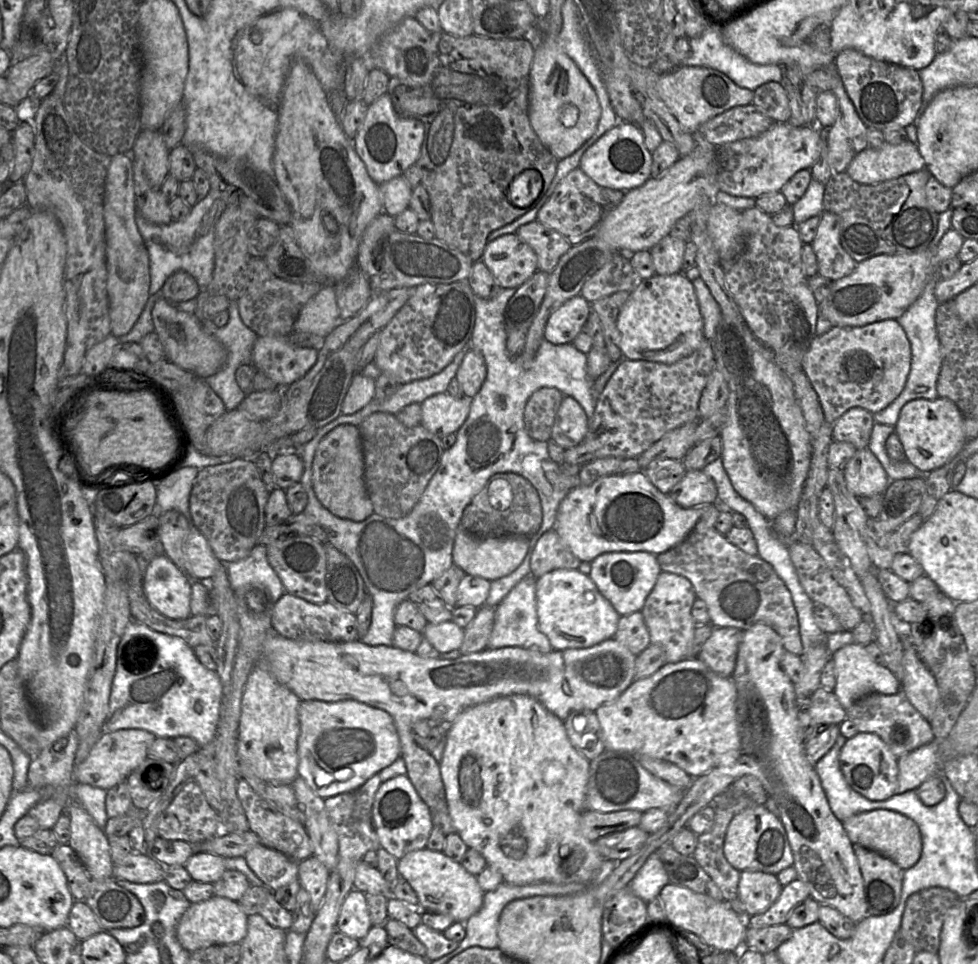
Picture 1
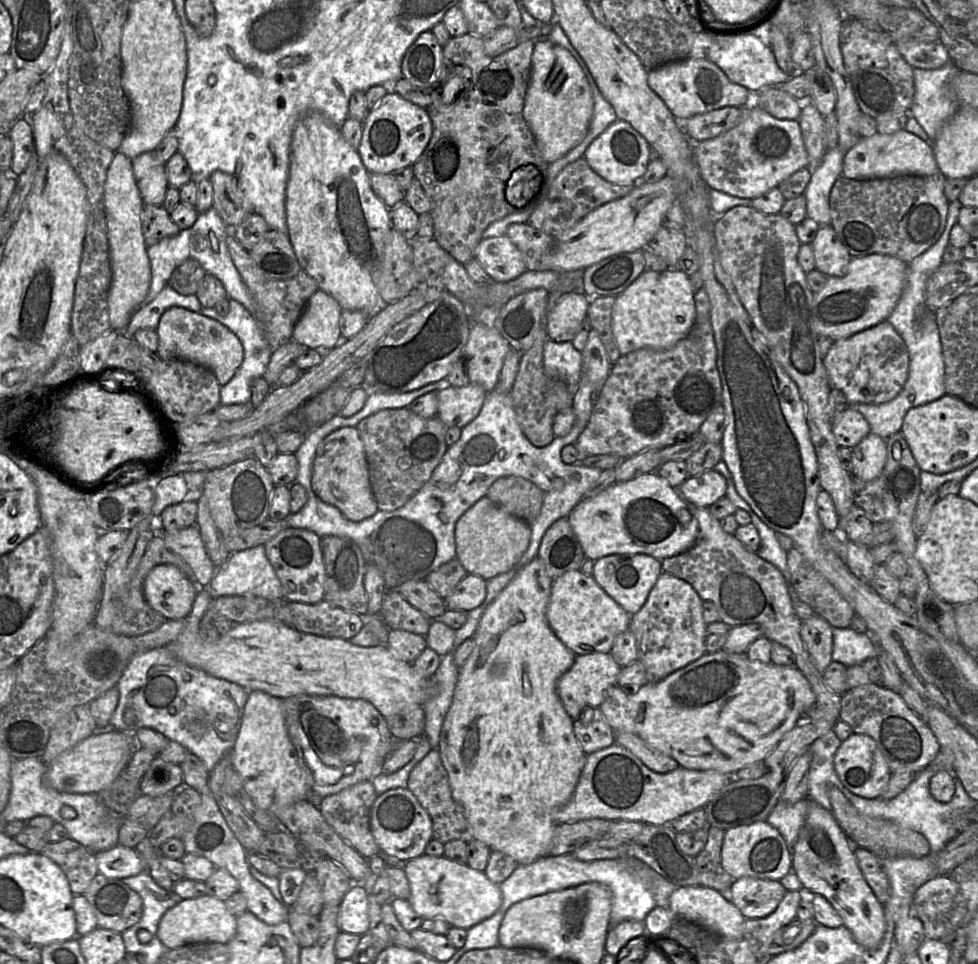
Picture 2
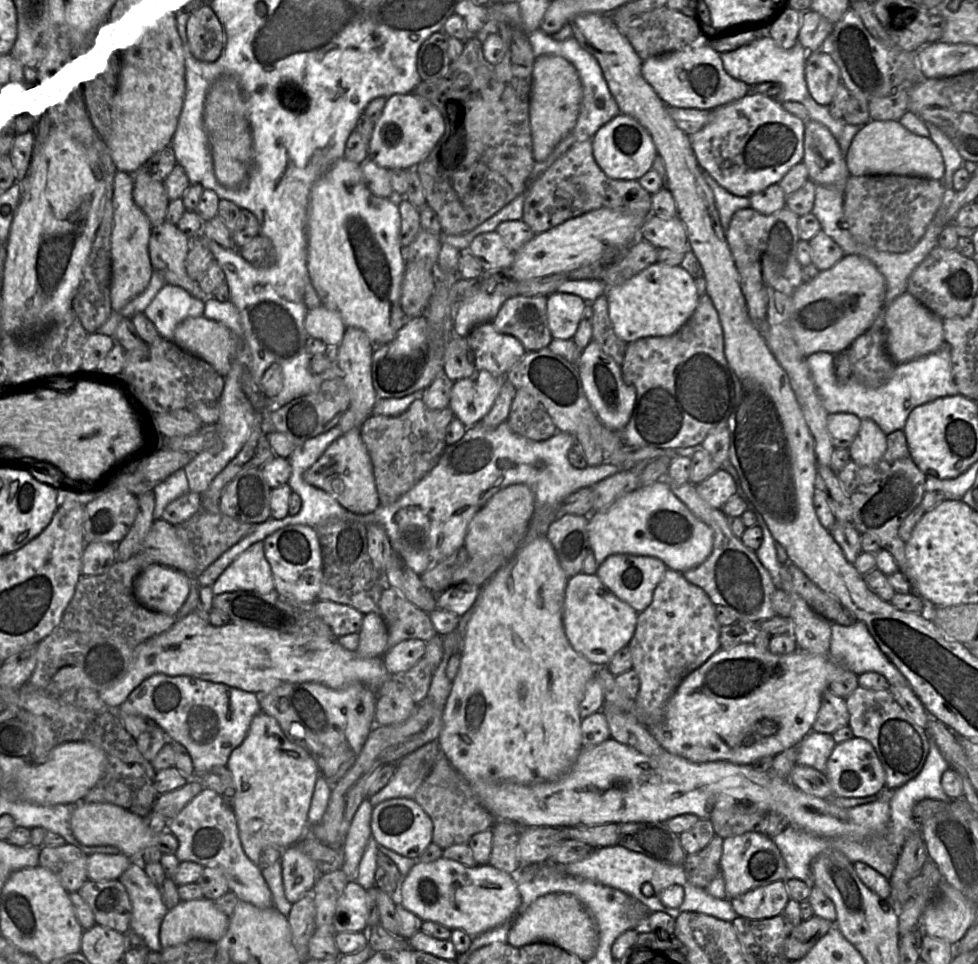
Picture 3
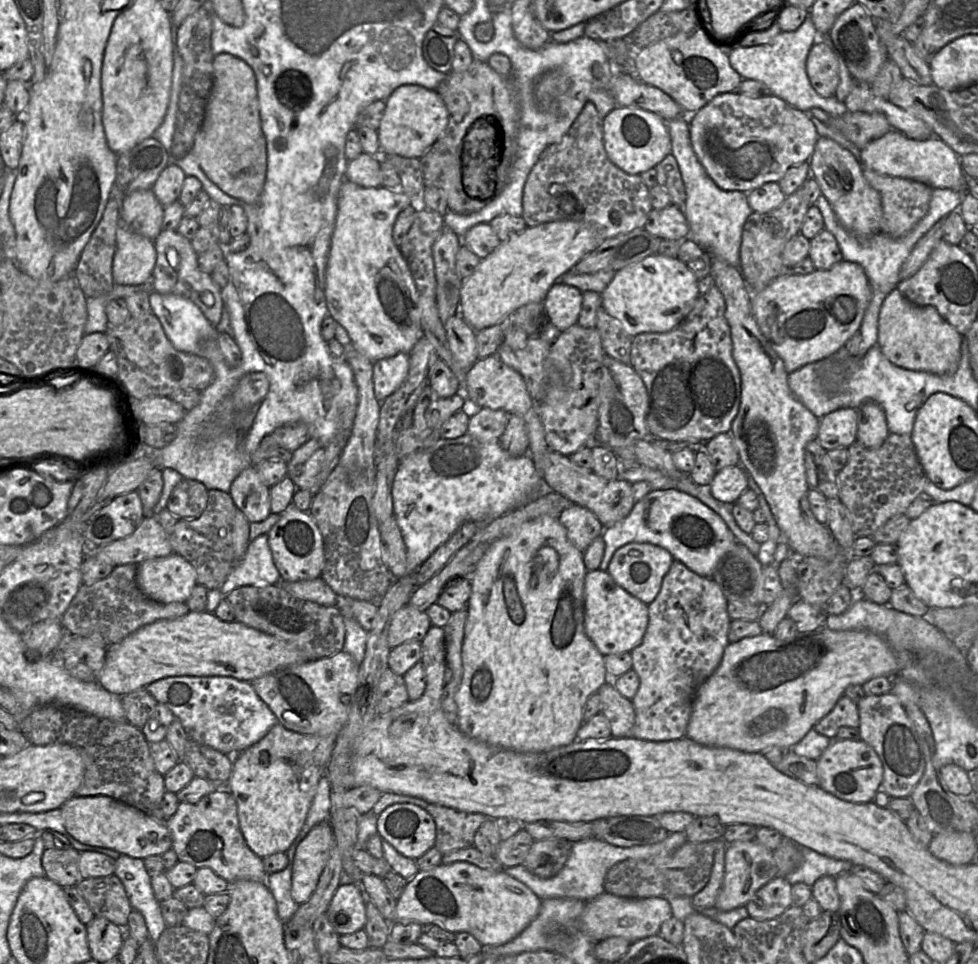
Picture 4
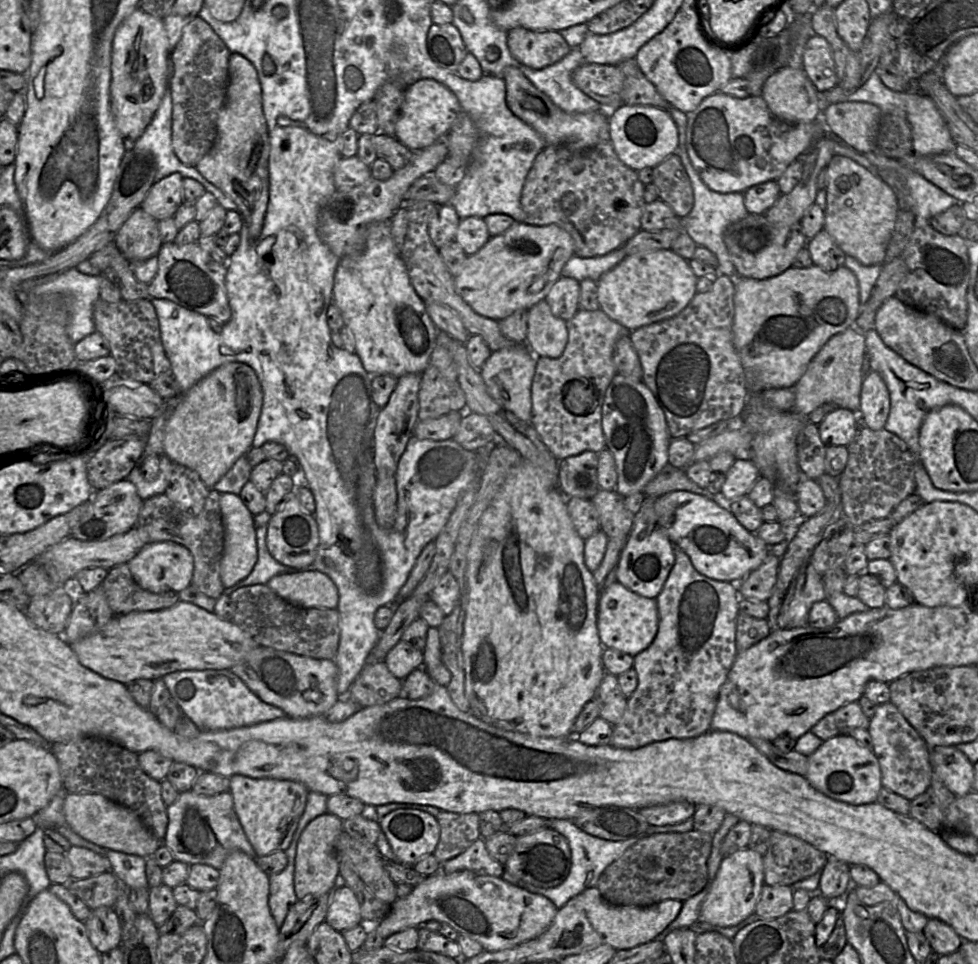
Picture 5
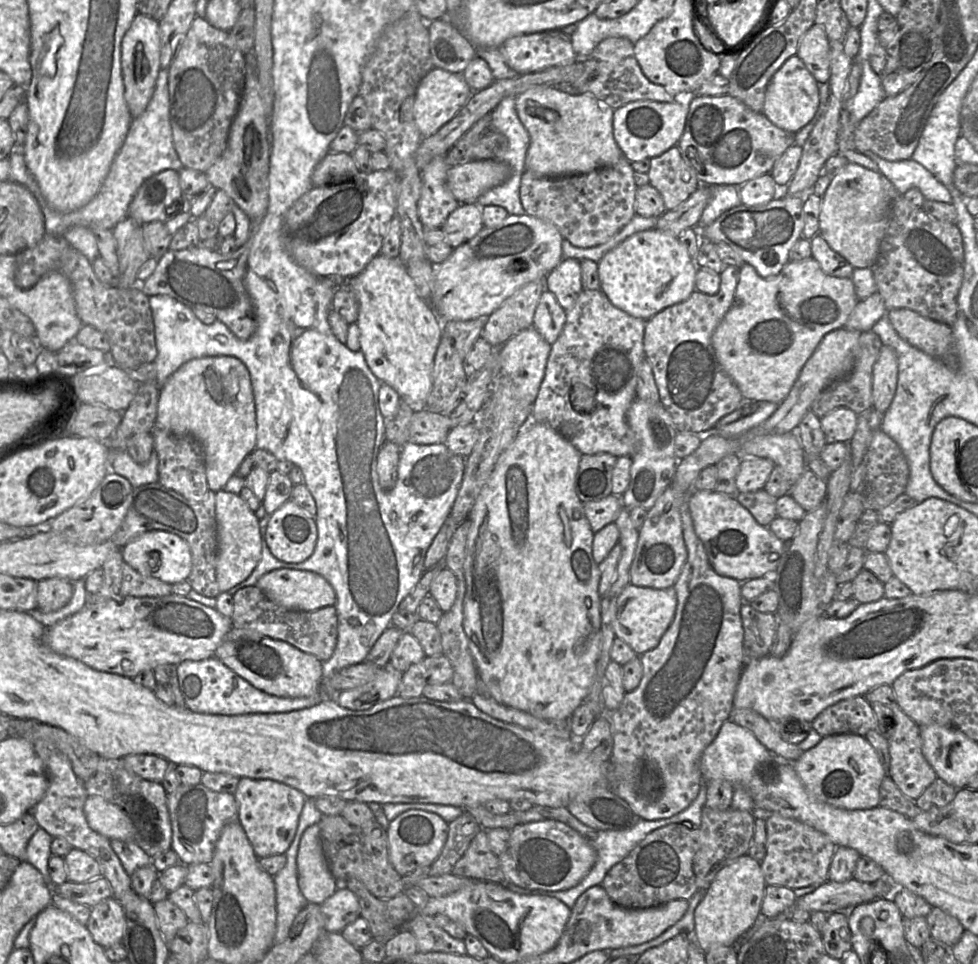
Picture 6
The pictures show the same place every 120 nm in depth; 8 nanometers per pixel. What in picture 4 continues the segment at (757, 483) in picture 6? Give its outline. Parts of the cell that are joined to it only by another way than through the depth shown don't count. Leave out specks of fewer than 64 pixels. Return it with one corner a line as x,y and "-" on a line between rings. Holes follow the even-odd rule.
738,463
715,473
708,486
711,495
718,501
733,504
748,489
748,474

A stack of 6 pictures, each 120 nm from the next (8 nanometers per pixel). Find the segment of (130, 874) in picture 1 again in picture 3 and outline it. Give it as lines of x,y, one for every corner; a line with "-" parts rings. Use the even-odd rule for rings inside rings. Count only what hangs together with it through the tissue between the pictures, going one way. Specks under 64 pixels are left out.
94,853
88,855
87,874
90,880
118,879
134,859
123,853
112,855

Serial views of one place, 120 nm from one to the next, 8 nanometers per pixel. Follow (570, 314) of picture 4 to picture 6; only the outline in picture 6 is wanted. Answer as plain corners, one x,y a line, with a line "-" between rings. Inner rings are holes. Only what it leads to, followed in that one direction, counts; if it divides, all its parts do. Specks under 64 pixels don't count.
573,258
562,259
546,276
546,291
554,294
560,306
568,311
582,291
580,261

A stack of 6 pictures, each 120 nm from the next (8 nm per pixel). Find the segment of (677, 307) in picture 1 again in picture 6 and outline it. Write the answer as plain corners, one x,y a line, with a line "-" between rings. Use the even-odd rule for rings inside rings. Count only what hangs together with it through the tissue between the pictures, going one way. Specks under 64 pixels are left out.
656,228
636,232
598,262
600,290
618,309
644,320
679,303
695,290
697,266
678,237

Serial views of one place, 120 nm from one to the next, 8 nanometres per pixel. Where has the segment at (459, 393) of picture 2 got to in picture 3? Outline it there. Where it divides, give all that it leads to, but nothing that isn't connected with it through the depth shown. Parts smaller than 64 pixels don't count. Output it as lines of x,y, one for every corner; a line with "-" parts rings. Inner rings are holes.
475,370
471,376
454,381
448,405
454,413
454,417
459,419
466,427
479,423
493,406
499,394
502,379
494,377
487,370

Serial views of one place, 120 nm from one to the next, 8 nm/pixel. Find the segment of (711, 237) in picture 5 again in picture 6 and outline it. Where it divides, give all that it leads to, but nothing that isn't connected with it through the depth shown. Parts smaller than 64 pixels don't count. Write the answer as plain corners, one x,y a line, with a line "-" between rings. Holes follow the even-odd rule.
712,185
710,192
710,199
706,207
704,208
701,217
699,219
698,225
694,228
702,228
713,221
715,221
724,212
738,206
741,204
739,196
739,187
735,185

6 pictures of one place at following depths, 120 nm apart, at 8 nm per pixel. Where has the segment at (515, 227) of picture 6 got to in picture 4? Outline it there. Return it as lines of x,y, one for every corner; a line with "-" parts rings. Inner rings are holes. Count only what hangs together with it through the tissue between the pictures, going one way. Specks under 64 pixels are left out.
556,221
545,223
536,227
527,227
520,233
512,234
508,240
501,242
500,245
486,258
480,260
480,263
475,272
468,278
462,279
460,289
459,314
462,319
472,327
476,332
481,331
490,326
500,324
508,315
514,312
521,306
529,303
543,303
547,292
557,283
564,274
570,271
579,261
581,261
590,252
594,251
601,244
601,239
598,237
597,231
589,224
578,221

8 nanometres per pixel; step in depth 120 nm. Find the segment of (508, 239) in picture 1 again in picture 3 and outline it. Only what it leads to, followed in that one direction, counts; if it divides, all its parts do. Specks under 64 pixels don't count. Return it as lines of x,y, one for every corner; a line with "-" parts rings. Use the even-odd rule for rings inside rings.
496,231
476,236
468,251
482,265
485,273
496,273
511,267
514,253
511,252

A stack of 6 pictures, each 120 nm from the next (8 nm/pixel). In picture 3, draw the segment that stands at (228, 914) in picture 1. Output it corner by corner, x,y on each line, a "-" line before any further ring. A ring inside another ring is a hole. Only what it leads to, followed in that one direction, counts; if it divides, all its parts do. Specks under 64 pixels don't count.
202,897
181,900
168,910
160,928
163,948
193,939
218,942
227,932
230,917
217,908
213,900

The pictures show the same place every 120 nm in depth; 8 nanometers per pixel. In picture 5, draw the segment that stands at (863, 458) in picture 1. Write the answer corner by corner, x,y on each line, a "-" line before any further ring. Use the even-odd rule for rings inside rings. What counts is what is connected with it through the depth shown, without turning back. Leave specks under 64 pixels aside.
869,371
862,383
859,416
872,430
885,427
890,412
890,394
888,388
876,371

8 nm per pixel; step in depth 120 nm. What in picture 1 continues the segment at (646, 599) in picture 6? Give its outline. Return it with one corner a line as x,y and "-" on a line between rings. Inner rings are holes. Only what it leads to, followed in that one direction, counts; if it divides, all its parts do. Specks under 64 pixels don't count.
552,570
536,579
536,608
539,630
544,633
554,650
589,648
613,638
620,615
612,604
599,592
589,575
577,570

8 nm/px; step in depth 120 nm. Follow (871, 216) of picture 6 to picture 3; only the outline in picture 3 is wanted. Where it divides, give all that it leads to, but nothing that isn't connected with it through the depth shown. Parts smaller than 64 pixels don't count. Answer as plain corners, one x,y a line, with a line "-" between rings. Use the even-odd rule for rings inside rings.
812,120
804,122
802,162
807,167
809,178
816,185
842,185
844,189
850,173
837,139
823,124

